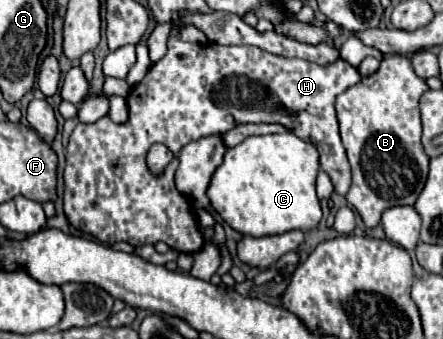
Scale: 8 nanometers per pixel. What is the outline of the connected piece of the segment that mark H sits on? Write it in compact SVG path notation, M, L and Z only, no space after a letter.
M172 31L168 39L168 53L150 67L146 77L140 81L140 89L138 85L134 85L126 97L128 121L114 123L108 117L102 117L92 125L80 123L70 135L64 169L64 213L70 225L96 237L104 245L124 241L138 247L164 241L168 247L180 253L200 251L204 245L204 235L200 233L190 201L174 185L178 157L174 157L172 165L168 165L166 171L156 177L150 175L146 167L146 153L154 143L164 143L174 155L178 155L178 151L186 143L206 135L226 133L228 129L232 129L232 125L240 123L280 123L292 129L300 139L314 143L320 151L320 165L334 183L334 191L346 195L346 191L350 189L350 165L340 141L340 127L334 113L334 97L344 93L350 85L356 85L358 81L358 69L346 59L338 59L332 65L320 67L304 59L272 55L252 45L224 47L216 43L184 43L176 37L176 31Z

